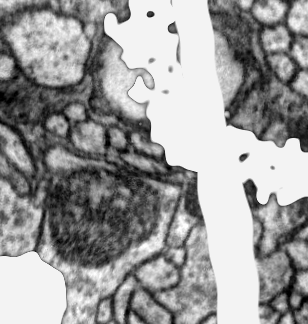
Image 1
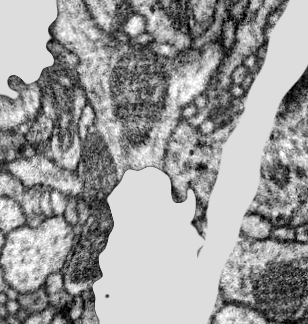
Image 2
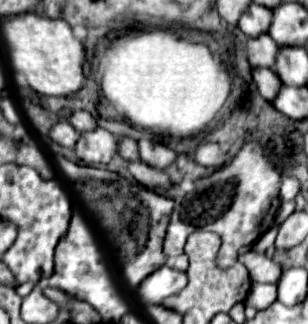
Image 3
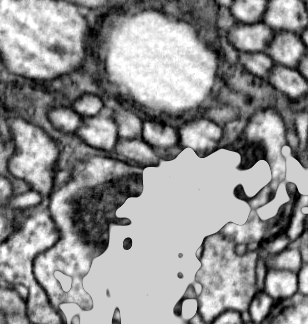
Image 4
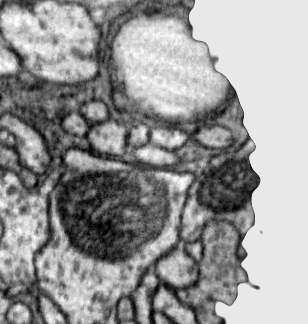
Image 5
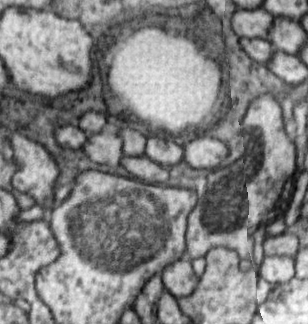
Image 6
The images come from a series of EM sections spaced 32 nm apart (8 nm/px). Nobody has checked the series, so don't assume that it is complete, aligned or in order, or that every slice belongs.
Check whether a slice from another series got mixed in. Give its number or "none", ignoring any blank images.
2

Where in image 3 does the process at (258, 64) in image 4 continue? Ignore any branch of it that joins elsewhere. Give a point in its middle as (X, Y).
(267, 82)

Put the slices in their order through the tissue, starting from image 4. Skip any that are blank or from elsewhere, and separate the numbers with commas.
4, 6, 5, 1, 3

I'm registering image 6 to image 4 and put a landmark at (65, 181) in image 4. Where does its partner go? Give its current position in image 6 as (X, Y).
(67, 197)

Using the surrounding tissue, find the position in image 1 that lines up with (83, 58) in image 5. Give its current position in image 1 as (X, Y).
(70, 64)

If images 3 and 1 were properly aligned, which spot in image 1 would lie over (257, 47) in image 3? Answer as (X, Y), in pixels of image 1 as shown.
(274, 37)

